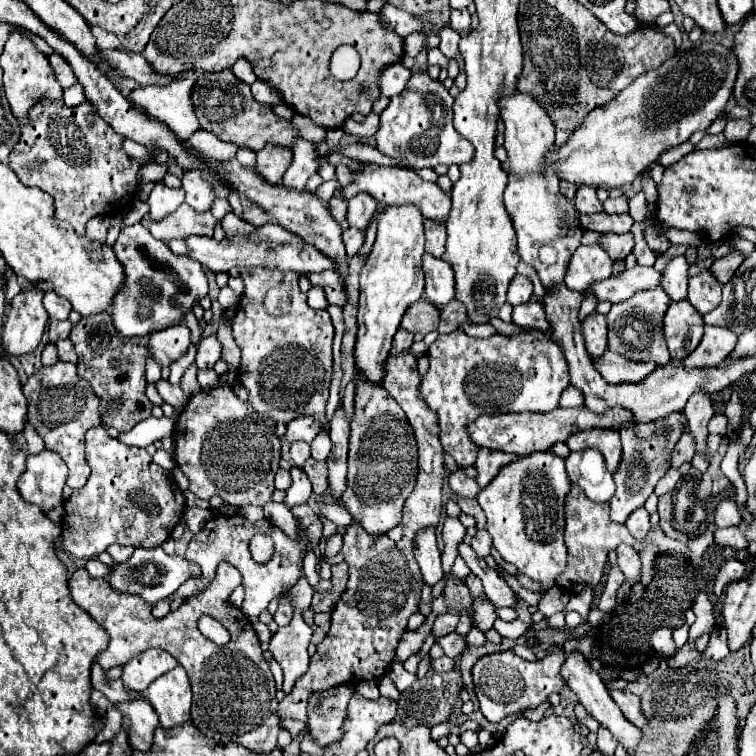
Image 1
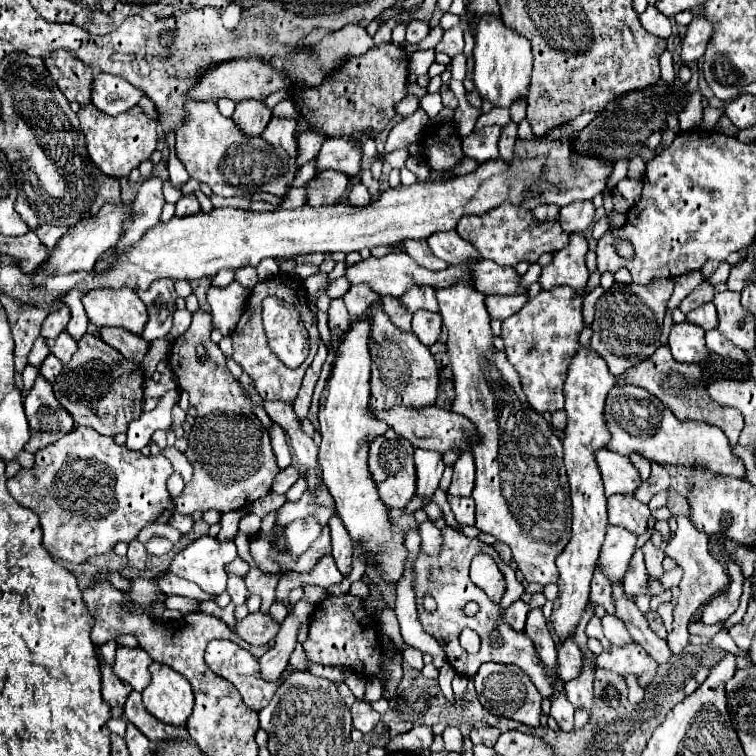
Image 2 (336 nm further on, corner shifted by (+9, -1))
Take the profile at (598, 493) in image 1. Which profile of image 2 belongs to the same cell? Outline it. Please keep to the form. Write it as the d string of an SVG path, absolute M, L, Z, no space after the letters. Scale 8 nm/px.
M610 496L608 498L608 520L614 526L622 526L632 534L642 534L648 528L650 508L638 502L634 496Z

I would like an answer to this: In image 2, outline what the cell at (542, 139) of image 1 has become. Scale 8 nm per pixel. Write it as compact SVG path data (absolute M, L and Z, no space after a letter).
M482 14L476 24L474 34L474 84L482 98L490 100L494 106L510 108L512 102L520 96L526 96L530 86L530 72L532 72L532 52L530 42L510 30L500 16L496 14Z

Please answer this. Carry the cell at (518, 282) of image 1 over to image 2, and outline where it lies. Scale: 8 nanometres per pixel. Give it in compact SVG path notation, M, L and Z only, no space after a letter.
M528 292L512 294L512 296L486 296L484 304L486 304L486 310L488 310L490 318L506 320L512 314L516 314L528 302L528 298L530 298Z

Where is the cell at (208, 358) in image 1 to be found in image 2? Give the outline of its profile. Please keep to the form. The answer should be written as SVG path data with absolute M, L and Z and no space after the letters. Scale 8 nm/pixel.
M232 282L224 288L210 286L208 288L208 304L212 308L212 318L214 318L214 328L218 328L224 336L230 336L232 330L236 328L236 322L240 320L240 314L244 312L246 296L248 292L240 282Z

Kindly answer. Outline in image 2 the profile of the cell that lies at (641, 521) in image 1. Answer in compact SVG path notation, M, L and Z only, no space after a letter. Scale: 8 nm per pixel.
M608 526L606 540L598 558L598 568L608 582L622 582L630 570L630 560L636 550L636 534L622 530L620 526Z

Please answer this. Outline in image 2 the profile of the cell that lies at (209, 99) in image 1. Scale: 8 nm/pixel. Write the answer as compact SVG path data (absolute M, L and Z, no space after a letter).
M244 100L236 104L236 112L232 120L248 134L260 136L272 118L272 110L264 106L260 100Z

